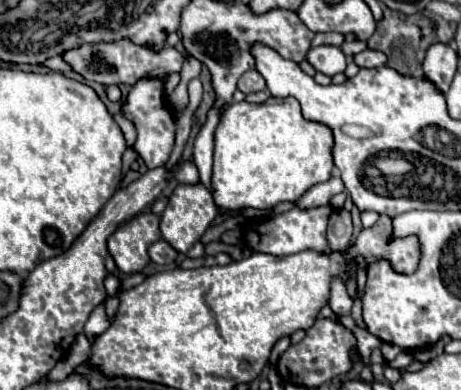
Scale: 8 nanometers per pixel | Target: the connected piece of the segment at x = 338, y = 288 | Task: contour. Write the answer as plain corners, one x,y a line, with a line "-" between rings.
334,277
330,283
330,301
328,305
332,307
334,313
340,315
348,315
350,307
352,307
352,297
346,289
346,281
342,277

